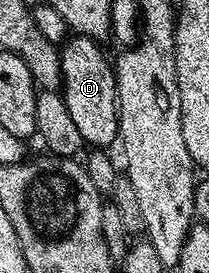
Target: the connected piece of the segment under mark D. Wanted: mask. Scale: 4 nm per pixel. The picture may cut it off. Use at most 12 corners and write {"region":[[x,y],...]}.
{"region":[[72,34],[59,52],[61,94],[84,144],[119,137],[112,60]]}

